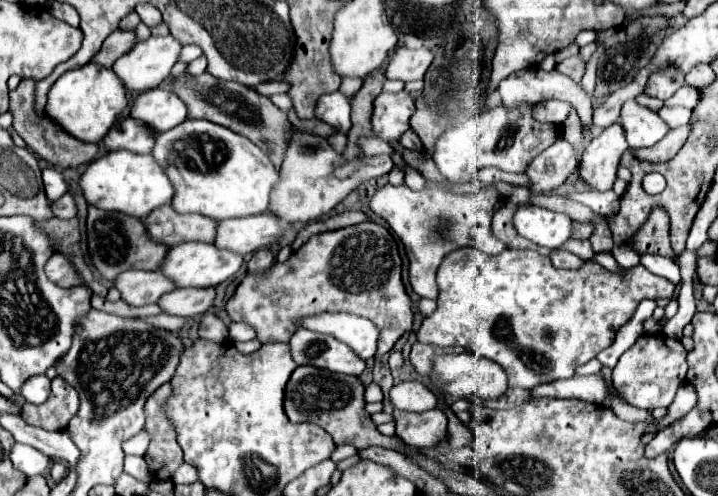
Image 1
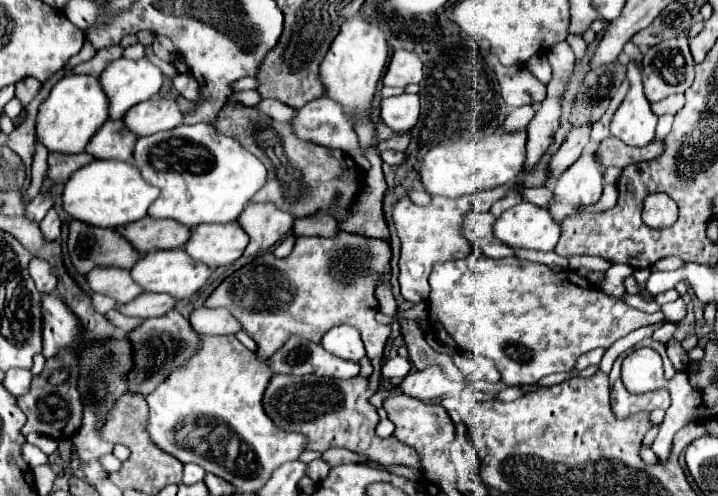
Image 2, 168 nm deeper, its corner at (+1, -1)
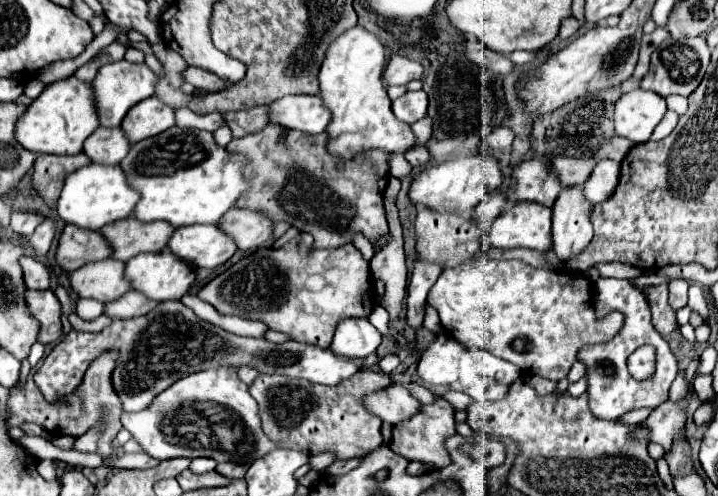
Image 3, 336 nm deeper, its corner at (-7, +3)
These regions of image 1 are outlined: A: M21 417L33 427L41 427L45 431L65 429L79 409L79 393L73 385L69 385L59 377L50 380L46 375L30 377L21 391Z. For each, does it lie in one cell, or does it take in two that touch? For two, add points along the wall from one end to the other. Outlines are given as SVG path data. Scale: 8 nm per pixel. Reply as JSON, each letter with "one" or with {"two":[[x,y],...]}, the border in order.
{"A":{"two":[[51,380],[50,393],[43,402],[33,404],[22,401]]}}

